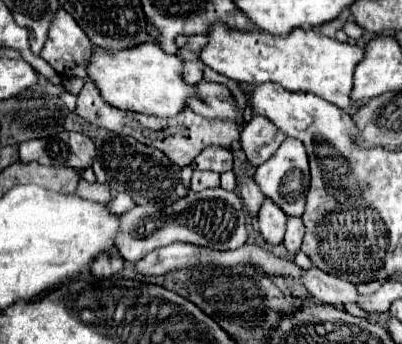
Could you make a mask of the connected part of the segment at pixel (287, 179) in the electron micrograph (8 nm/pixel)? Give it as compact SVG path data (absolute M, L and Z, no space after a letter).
M287 137L281 143L281 147L275 151L275 155L267 163L263 163L259 169L255 169L253 179L261 187L263 195L267 199L271 199L277 207L281 207L283 213L287 213L289 217L301 217L303 215L305 197L309 191L309 163L307 163L305 147L299 139Z

